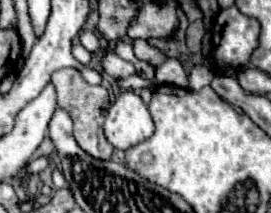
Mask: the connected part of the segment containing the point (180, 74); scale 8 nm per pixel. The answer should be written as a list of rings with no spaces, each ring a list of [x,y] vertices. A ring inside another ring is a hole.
[[[168,58],[158,70],[156,70],[156,80],[158,84],[172,84],[178,88],[188,88],[188,74],[180,60]]]

